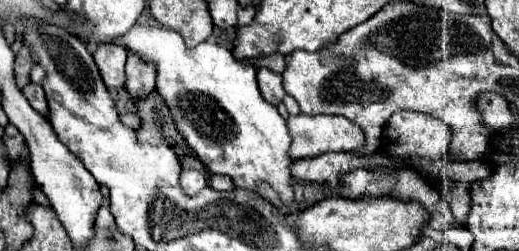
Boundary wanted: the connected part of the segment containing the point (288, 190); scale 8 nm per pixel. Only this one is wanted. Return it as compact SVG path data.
M134 24L124 36L116 38L120 46L126 50L138 54L142 62L156 66L156 92L164 98L166 106L172 112L172 118L176 122L176 130L184 136L186 144L196 150L200 162L212 172L212 174L224 174L234 180L238 188L254 190L254 184L258 182L270 182L274 190L282 196L282 200L294 200L294 192L290 186L290 134L286 128L286 120L278 114L276 106L268 104L258 90L256 84L256 70L250 64L238 62L230 50L200 42L194 48L188 48L182 34L174 32L164 26L150 26L150 24Z

